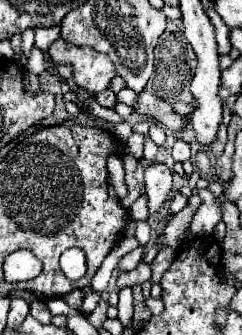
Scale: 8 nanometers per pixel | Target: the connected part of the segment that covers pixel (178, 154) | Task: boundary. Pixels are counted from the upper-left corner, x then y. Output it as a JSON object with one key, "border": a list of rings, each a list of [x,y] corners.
{"border":[[[177,139],[175,141],[175,145],[173,145],[173,159],[175,161],[187,161],[191,157],[191,149],[189,149],[189,145],[185,143],[185,141],[181,141],[181,139]]]}

